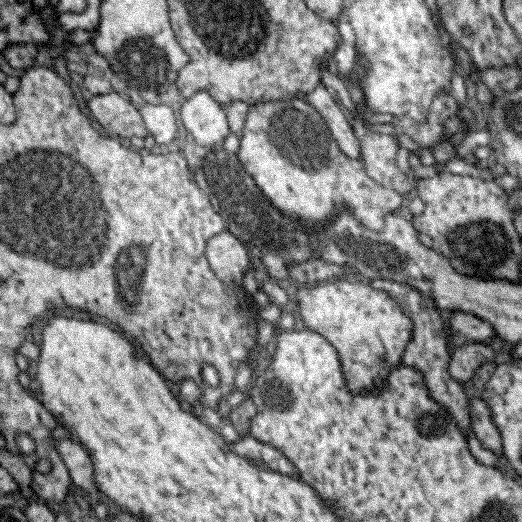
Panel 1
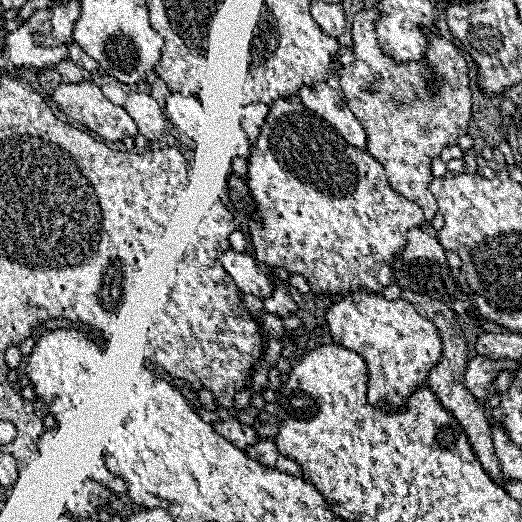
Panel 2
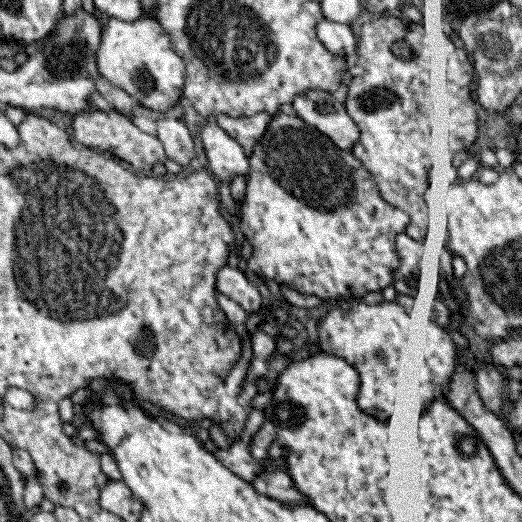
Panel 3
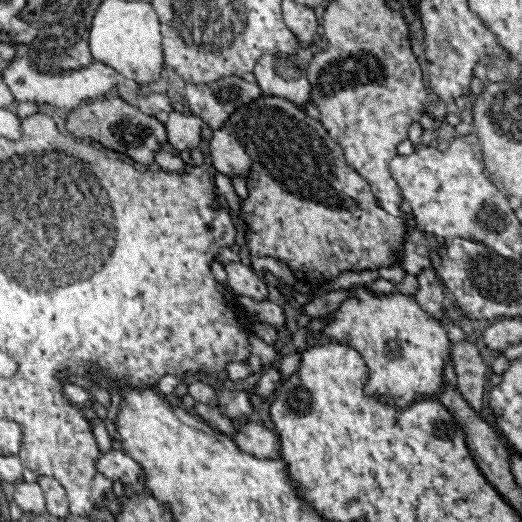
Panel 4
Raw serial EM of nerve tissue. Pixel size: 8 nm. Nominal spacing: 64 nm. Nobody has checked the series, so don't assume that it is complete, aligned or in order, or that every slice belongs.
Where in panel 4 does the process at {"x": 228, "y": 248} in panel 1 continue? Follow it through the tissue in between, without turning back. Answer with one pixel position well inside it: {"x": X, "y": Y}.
{"x": 242, "y": 280}

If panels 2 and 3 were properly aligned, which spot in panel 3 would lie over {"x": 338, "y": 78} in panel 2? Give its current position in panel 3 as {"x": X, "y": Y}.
{"x": 344, "y": 91}

